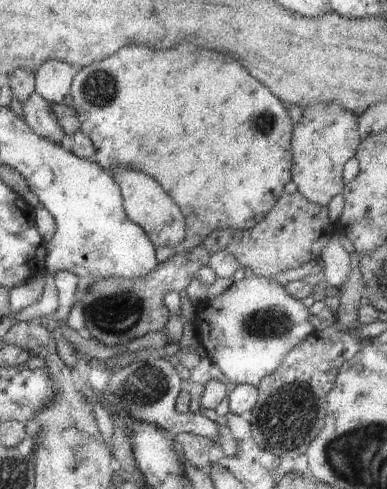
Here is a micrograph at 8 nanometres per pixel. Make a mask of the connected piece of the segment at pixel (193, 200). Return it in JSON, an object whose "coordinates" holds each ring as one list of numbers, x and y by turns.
{"coordinates":[[183,44,175,50,155,50,147,46,127,46,119,50,115,56,97,62,95,66,86,66,78,69,74,83,72,84,73,104,81,119,82,131,94,142,97,154,97,162,106,169,107,172,113,173,116,169,123,166,137,168,141,172,147,172,149,176,155,176,167,188,167,194,183,208,183,214,187,216,187,236,183,241,181,251,193,251,199,247,206,238,216,230,251,230,257,226,268,214,277,206,280,198,285,196,285,186,293,180,293,138,294,128,291,122,291,116,283,102,257,78,253,78,247,68,241,66,239,60,227,56,227,54,217,54,211,50,201,50,193,44]]}

